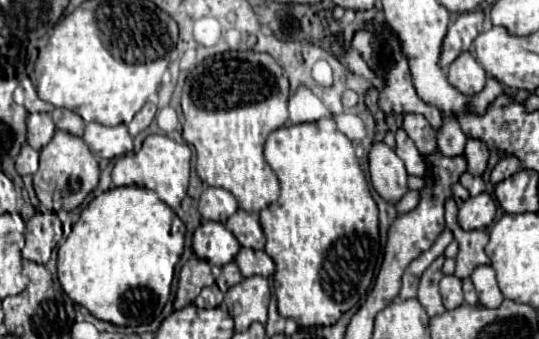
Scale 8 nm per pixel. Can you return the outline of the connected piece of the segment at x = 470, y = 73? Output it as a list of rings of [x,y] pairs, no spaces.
[[[463,52],[451,66],[447,72],[447,80],[451,86],[455,86],[461,94],[465,96],[473,96],[477,92],[483,90],[487,74],[483,70],[483,66],[475,60],[475,56],[471,52]]]

